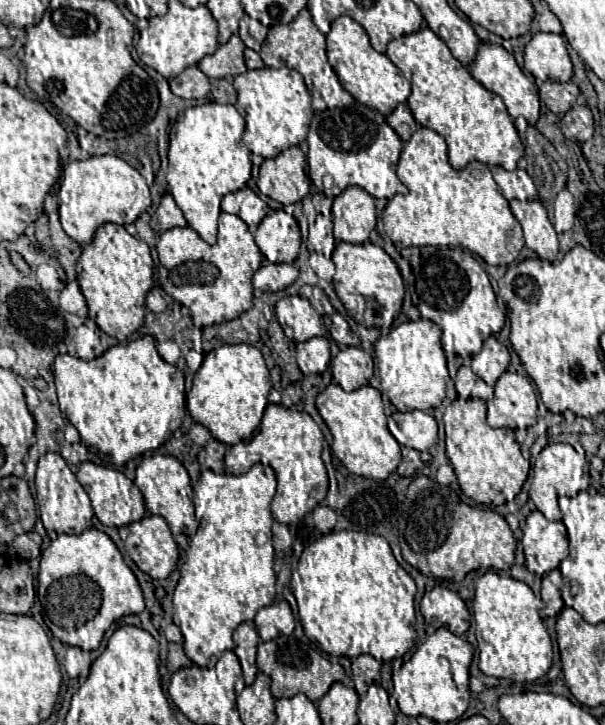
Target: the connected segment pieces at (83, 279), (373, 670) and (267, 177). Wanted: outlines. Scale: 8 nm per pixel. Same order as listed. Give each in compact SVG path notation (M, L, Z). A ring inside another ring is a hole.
M104 223L98 227L92 243L82 251L76 273L78 285L90 309L90 319L110 337L126 339L142 323L146 315L146 293L152 289L152 257L144 241L132 237L122 225Z
M360 655L352 659L352 681L354 681L354 689L358 691L360 699L366 697L366 689L372 683L376 683L378 677L380 677L380 663L374 657Z
M290 147L278 157L266 159L260 165L260 177L256 183L260 193L282 205L302 201L310 193L306 155L300 151L300 147Z

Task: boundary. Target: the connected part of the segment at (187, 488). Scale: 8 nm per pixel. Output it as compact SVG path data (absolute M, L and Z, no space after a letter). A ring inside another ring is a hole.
M148 455L148 457L144 457L136 469L134 483L138 485L138 489L144 497L146 509L152 515L164 517L168 521L172 535L184 533L184 535L192 537L196 533L198 521L194 517L190 477L188 477L188 471L184 469L184 465L176 457L172 457L172 455Z

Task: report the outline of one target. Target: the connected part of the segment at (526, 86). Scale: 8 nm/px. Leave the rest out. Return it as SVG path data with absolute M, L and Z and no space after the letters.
M482 43L478 49L476 59L472 61L472 65L468 67L472 77L482 83L488 91L496 93L498 97L502 97L508 113L512 119L524 117L530 125L534 125L540 117L540 103L538 103L538 89L532 81L528 81L528 77L522 73L522 69L516 65L514 55L508 53L504 47L492 45L492 43Z

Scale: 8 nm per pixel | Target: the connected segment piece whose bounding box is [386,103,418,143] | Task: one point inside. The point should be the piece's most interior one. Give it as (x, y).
(401, 120)

